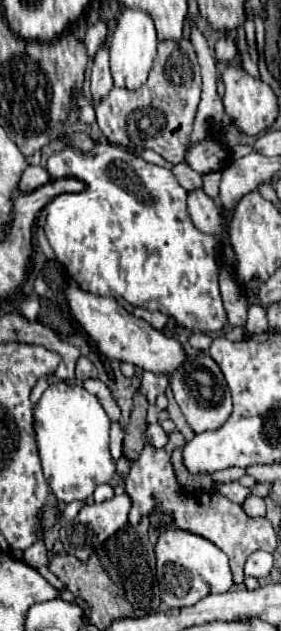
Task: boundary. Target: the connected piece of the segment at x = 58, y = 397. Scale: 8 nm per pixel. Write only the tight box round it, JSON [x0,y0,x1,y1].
[34,381,116,501]

